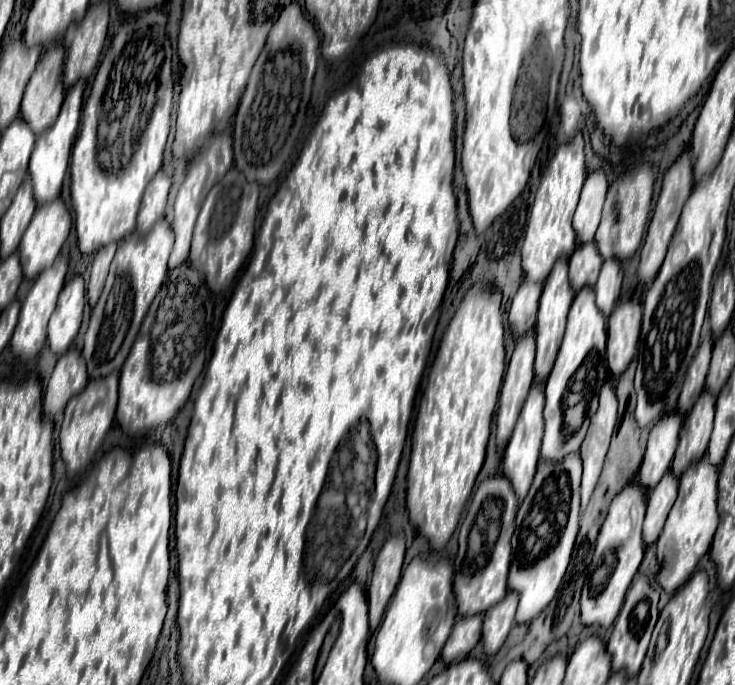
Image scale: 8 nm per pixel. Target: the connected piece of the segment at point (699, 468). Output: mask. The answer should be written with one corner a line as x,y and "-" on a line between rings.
707,457
699,459
683,475
679,477
679,493
677,501
665,521
665,527
657,539
657,561
659,569
655,575
655,581
661,585
663,591
673,593
677,591
695,571
699,559
707,553
713,533
719,523
717,515
717,475
719,467
711,465

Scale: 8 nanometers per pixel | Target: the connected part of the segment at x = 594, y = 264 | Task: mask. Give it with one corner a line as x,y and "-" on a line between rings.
579,243
569,257
569,279
575,291
581,287
593,287
601,269
601,255
593,243

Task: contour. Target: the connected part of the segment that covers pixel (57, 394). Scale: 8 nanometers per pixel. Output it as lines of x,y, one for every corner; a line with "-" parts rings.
71,347
69,351
65,351
57,363
55,369
49,377
47,383
47,391
45,391
45,401
43,401
43,409
47,415
55,415
61,413
67,405
67,401
81,393
83,387
87,385
87,369
85,369
85,359
81,357
81,353

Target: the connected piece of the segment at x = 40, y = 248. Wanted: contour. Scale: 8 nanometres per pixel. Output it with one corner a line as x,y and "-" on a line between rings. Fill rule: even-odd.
53,199
51,203
43,203
43,207
37,205
35,215
31,217
31,223
29,223
29,227
23,233
23,239
19,243
21,267
23,267
23,275
27,279
35,279
35,275
41,269
45,269
47,265
51,265
55,261
55,257
61,253
63,243
67,241
69,229
71,229
71,215
67,213
61,199

